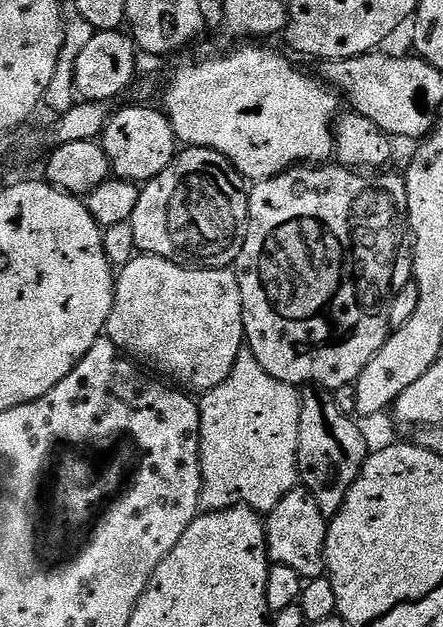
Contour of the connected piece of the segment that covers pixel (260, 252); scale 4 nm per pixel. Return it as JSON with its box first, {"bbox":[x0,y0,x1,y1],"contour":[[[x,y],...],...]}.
{"bbox":[233,163,413,391],"contour":[[[319,163],[314,167],[296,167],[278,173],[267,181],[257,181],[249,189],[249,219],[245,247],[235,261],[233,272],[241,287],[241,307],[243,308],[243,336],[246,348],[253,351],[257,363],[273,375],[273,379],[296,387],[322,387],[334,391],[354,385],[355,380],[365,371],[369,359],[381,351],[387,341],[391,324],[389,307],[395,298],[395,291],[405,287],[413,279],[411,271],[411,226],[407,224],[407,179],[406,176],[391,171],[379,171],[374,175],[346,169],[338,163]]]}

